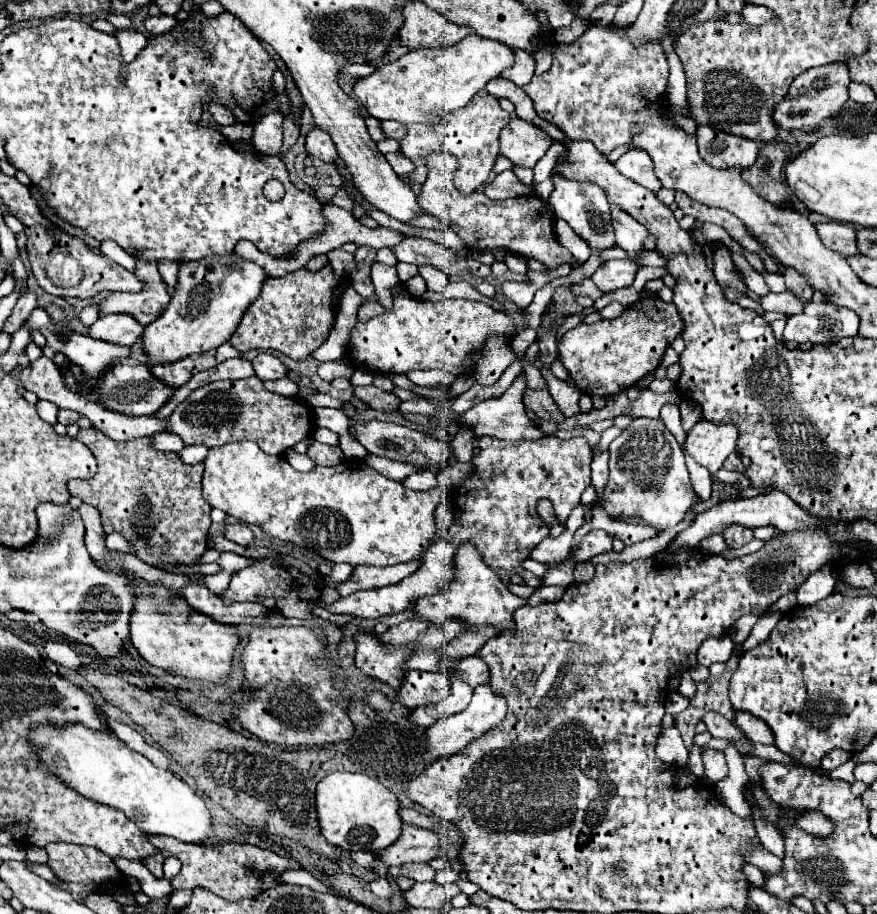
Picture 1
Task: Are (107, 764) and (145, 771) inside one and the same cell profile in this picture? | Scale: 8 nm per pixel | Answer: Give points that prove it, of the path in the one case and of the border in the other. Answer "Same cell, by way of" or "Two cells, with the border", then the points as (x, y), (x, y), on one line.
Same cell, by way of (126, 765)

